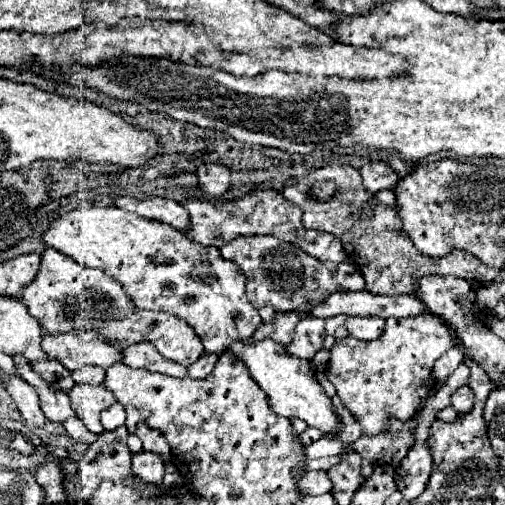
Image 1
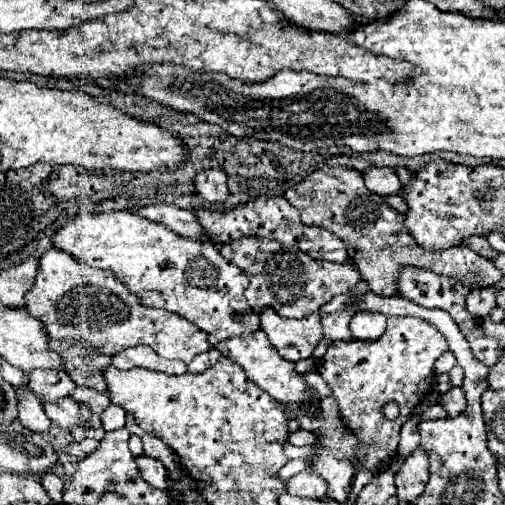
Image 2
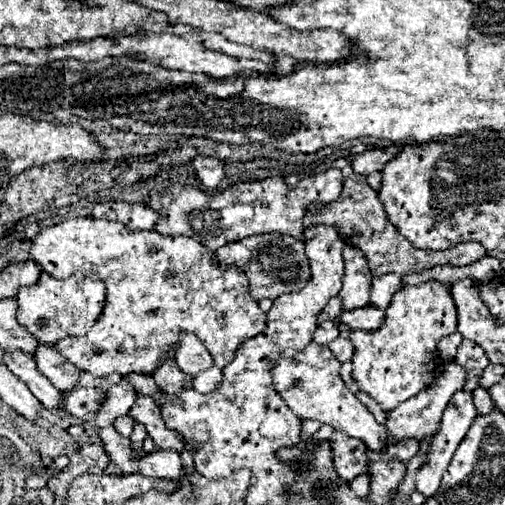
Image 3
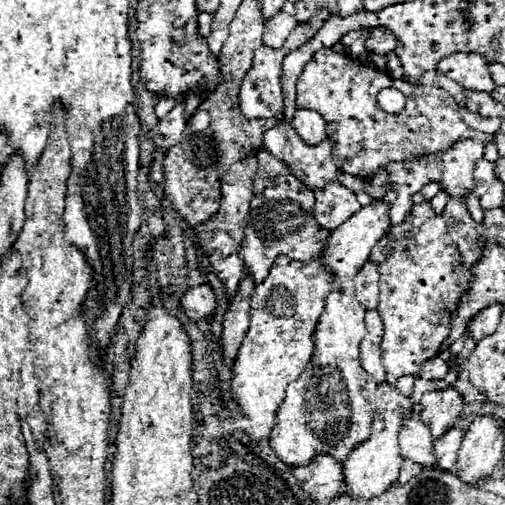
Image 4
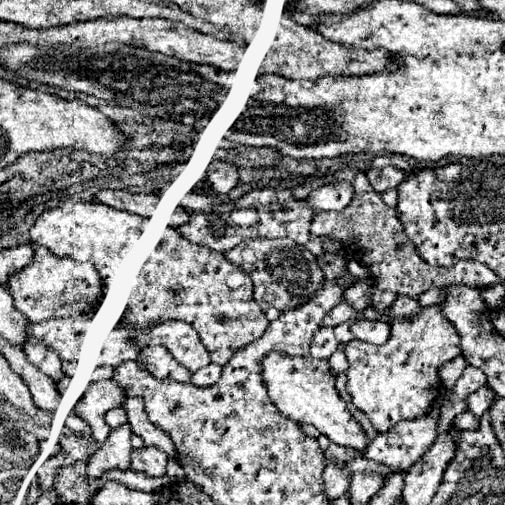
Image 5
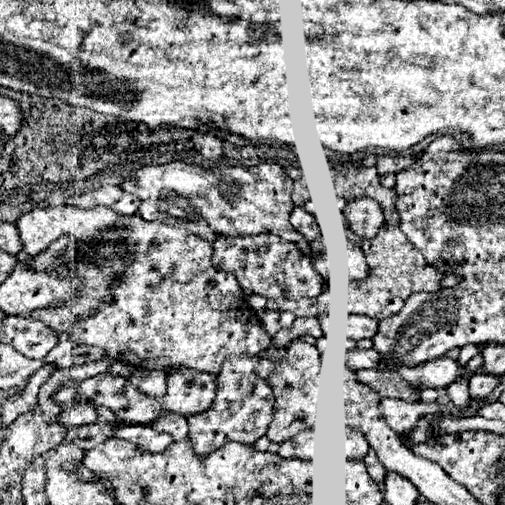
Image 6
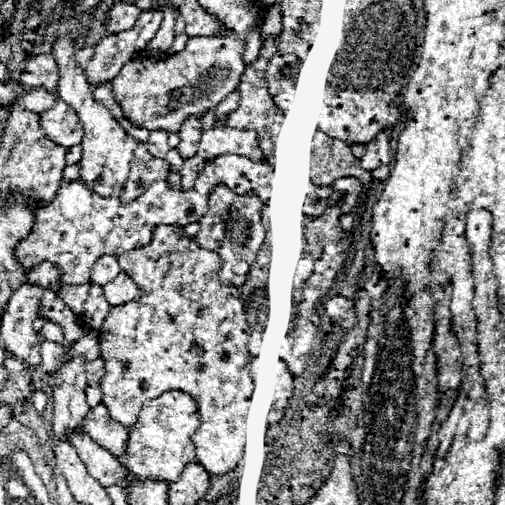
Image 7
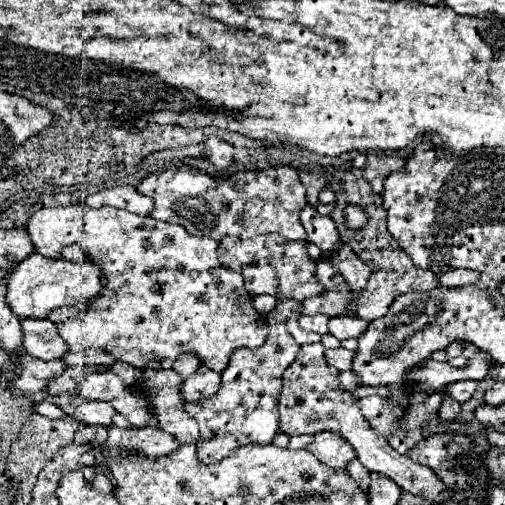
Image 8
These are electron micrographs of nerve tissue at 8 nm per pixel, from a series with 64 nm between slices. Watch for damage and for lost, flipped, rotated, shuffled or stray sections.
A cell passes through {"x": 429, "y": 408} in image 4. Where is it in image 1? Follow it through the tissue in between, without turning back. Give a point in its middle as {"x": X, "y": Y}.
{"x": 57, "y": 406}

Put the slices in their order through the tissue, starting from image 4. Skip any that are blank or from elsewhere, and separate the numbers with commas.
4, 2, 1, 5, 3, 7, 8, 6

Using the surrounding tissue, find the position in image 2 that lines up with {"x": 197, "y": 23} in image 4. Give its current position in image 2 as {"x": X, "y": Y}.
{"x": 487, "y": 224}

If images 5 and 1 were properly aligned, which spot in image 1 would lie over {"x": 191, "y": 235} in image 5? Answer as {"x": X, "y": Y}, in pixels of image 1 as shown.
{"x": 184, "y": 232}

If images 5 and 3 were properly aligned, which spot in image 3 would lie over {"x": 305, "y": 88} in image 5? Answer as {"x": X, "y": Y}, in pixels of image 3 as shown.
{"x": 284, "y": 82}

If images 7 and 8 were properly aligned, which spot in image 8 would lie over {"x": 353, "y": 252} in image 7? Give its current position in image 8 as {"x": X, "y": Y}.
{"x": 277, "y": 166}

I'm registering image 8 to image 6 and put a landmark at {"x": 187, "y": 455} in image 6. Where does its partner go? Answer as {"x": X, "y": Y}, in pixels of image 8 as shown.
{"x": 198, "y": 454}

